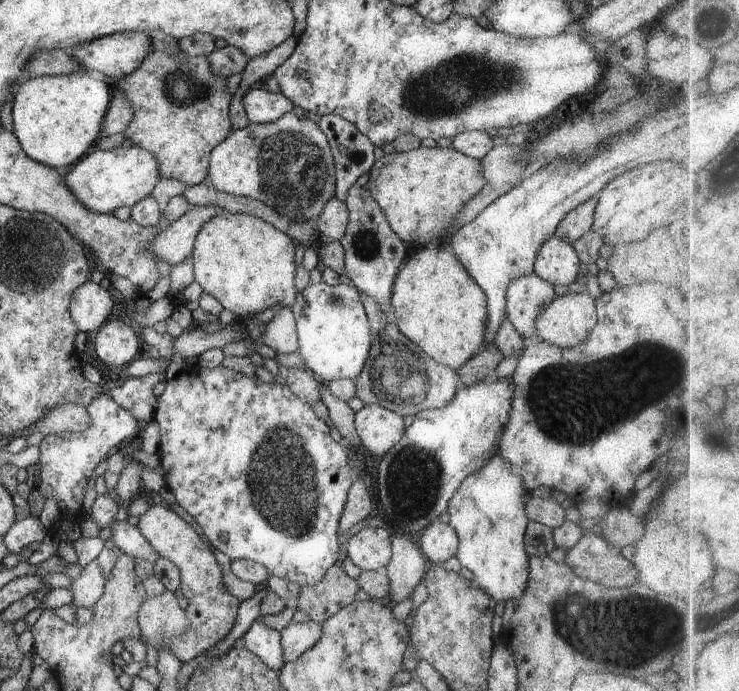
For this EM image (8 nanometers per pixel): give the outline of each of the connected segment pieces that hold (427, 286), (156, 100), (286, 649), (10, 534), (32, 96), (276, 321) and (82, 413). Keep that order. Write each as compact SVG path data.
M445 244L424 247L405 258L393 284L390 304L394 307L394 323L402 334L418 345L432 360L455 371L478 354L485 344L487 298L484 291L468 274L462 263Z
M152 50L152 52L142 61L138 70L135 70L132 74L121 78L120 81L116 82L116 88L118 88L118 91L122 91L130 99L133 106L133 119L130 121L128 128L126 128L123 133L126 138L130 138L130 140L132 140L134 145L141 146L154 154L159 162L161 178L164 177L180 180L183 183L186 183L188 187L190 185L197 185L202 182L206 182L209 158L212 149L215 146L218 146L218 143L221 143L232 132L228 106L230 106L230 100L234 94L229 94L225 91L226 80L227 79L217 77L211 71L207 57L191 57L182 50L179 50L178 53L174 53L173 55Z
M312 620L307 623L291 622L281 634L284 662L296 660L322 636L322 625Z
M28 516L24 520L15 522L2 540L10 554L19 554L22 548L32 544L32 542L40 542L46 533L46 528L38 518Z
M90 72L26 78L13 99L14 136L32 160L52 168L70 166L94 149L111 95L108 85L91 78Z
M282 307L266 326L262 342L276 354L290 354L298 348L298 335L293 310Z
M66 403L54 407L43 419L29 426L31 434L42 432L45 435L60 434L66 431L79 433L90 428L90 415L86 407Z

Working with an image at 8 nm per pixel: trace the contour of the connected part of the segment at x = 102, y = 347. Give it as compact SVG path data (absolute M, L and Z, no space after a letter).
M120 320L106 321L94 338L96 356L107 366L118 368L138 358L143 350L139 332Z

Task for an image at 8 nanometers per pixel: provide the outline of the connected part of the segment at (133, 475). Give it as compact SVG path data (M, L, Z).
M127 458L126 464L119 474L119 480L113 493L121 504L120 510L115 516L116 521L126 521L129 518L126 509L130 501L138 494L138 490L140 490L144 469L145 466L140 461Z

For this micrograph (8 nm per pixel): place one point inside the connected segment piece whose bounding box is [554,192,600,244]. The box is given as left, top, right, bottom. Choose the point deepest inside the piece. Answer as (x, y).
(577, 222)

